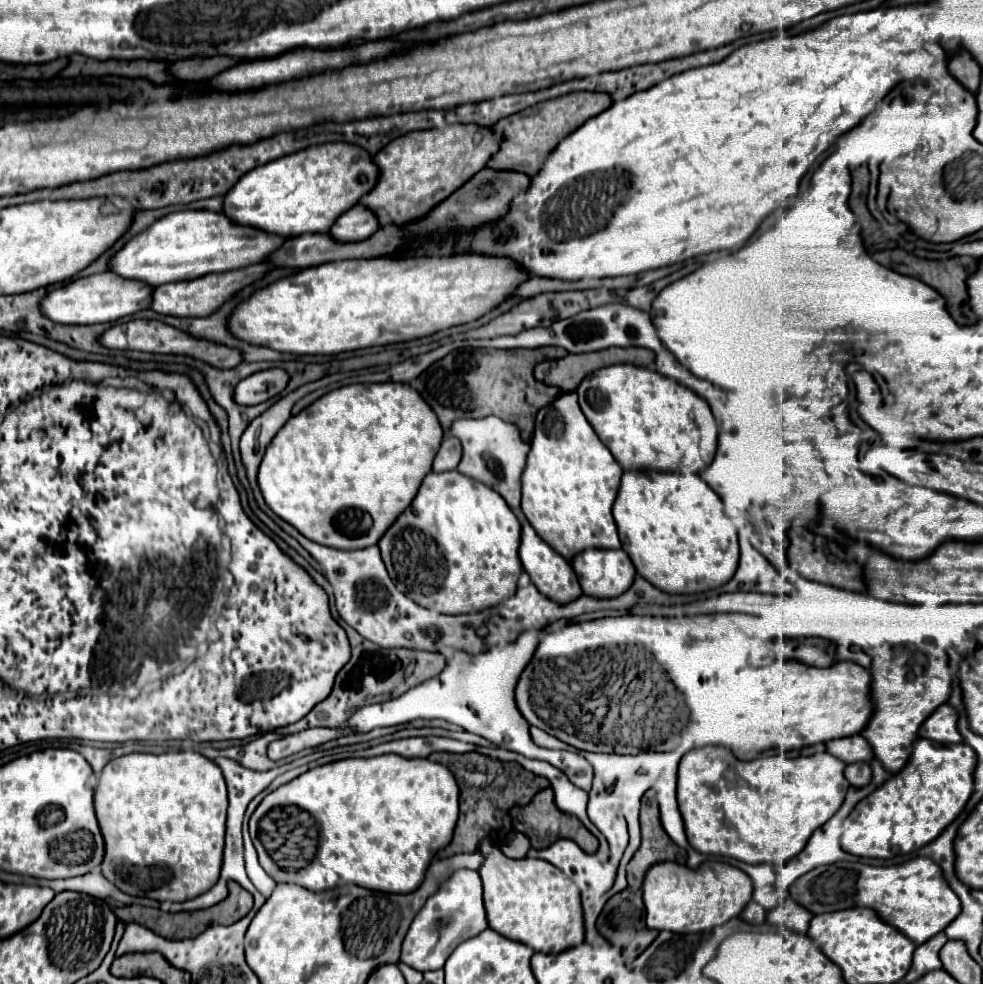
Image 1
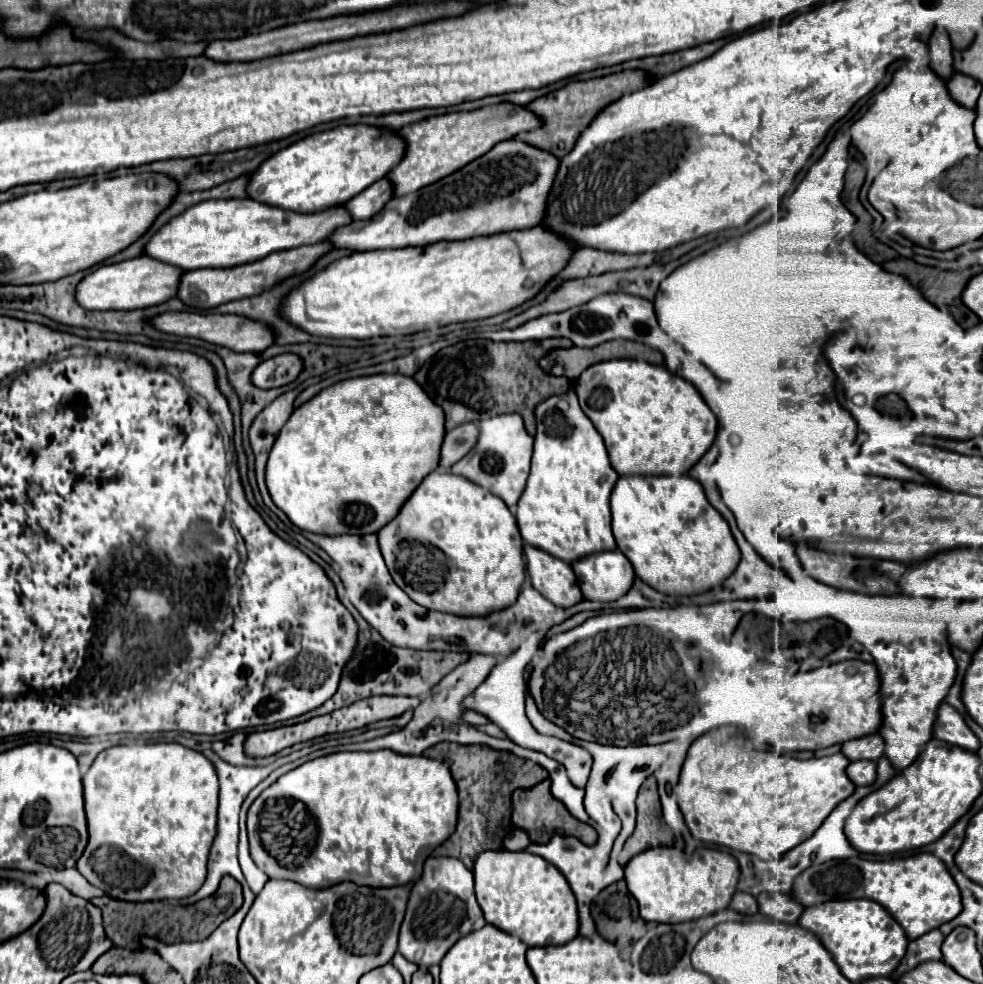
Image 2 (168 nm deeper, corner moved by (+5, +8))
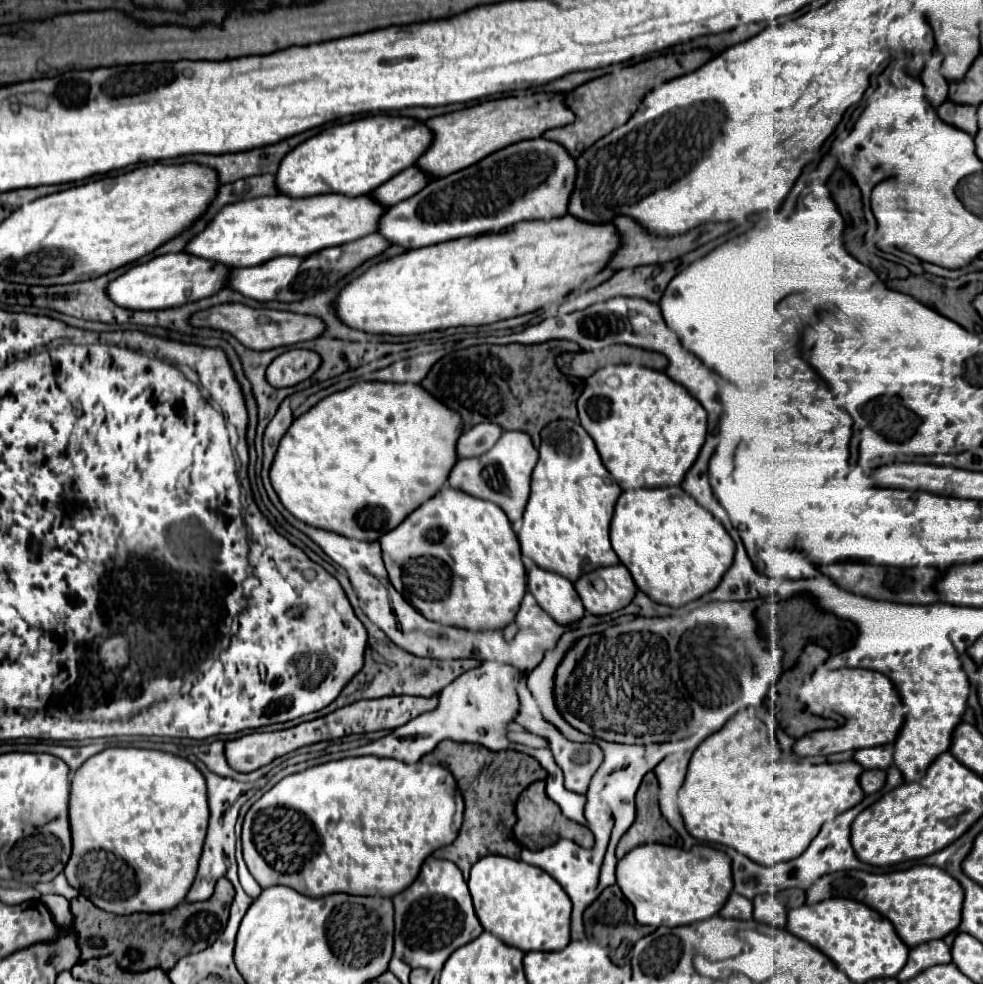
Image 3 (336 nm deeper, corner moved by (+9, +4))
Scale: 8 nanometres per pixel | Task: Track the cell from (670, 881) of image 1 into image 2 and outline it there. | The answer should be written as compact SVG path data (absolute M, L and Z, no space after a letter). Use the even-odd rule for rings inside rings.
M657 846L633 856L623 870L627 888L639 902L641 918L667 924L697 920L727 908L739 882L737 860L711 848L699 848L689 856L677 848Z

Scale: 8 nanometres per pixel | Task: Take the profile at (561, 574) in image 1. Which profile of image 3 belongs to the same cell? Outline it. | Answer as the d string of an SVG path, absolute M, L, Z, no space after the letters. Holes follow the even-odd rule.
M533 566L527 574L527 588L535 596L537 604L559 624L571 624L585 614L573 582L561 574Z

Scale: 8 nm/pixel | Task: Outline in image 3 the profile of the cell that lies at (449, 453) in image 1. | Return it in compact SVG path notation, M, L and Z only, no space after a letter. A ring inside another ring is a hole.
M477 424L465 430L457 440L457 458L471 458L485 454L501 436L501 428L495 424Z

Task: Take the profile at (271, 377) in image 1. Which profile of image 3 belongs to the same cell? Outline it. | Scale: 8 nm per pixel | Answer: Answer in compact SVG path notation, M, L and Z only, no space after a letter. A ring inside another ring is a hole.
M289 350L275 358L267 368L267 382L275 388L287 388L309 378L321 364L319 354L311 350Z

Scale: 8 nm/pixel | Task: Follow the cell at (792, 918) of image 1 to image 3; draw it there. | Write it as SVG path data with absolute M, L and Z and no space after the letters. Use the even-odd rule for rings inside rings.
M759 894L753 898L753 918L763 924L785 928L787 908L773 894Z

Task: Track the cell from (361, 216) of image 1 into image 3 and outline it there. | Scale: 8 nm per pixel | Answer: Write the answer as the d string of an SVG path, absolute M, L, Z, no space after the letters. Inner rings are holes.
M415 166L395 174L391 180L387 180L385 184L381 184L377 190L371 192L371 198L381 204L383 208L395 206L395 202L401 202L413 194L417 194L425 184L427 184L427 176L421 174Z

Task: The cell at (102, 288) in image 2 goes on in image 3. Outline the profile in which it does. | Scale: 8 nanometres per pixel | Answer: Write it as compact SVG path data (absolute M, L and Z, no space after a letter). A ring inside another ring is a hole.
M183 252L165 254L165 256L155 256L143 264L135 264L125 274L111 280L105 288L105 294L113 304L127 310L163 310L217 294L227 274L229 274L227 266L217 266L213 262L205 262L201 258L193 258Z

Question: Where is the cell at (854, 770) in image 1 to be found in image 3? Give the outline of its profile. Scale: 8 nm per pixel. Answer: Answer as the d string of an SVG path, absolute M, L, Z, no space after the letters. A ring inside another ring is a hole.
M863 770L859 776L859 784L865 794L877 792L885 782L885 770Z

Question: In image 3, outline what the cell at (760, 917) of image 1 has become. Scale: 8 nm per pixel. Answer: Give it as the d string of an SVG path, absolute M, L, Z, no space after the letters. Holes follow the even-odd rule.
M735 892L729 896L729 900L725 902L725 906L719 912L719 916L723 916L723 918L739 918L739 920L751 920L751 914L753 914L751 900L747 900L745 896L739 896Z

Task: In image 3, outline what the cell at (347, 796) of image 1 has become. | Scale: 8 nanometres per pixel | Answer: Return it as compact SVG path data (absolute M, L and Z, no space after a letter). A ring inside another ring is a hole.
M377 756L343 758L285 776L265 792L245 816L243 858L261 888L283 884L313 898L335 892L393 898L411 886L429 854L457 838L461 816L461 792L441 765L405 764Z

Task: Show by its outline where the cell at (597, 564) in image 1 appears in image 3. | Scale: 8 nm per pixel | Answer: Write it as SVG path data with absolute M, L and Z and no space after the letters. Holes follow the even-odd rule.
M615 564L583 574L575 582L575 590L579 592L585 610L599 616L625 608L633 600L637 586L629 570L623 564Z

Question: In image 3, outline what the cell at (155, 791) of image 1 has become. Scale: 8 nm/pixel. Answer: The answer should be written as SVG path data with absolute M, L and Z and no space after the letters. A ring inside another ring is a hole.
M105 748L73 776L69 822L73 854L65 866L65 876L81 896L113 914L171 910L183 902L197 874L209 822L207 784L197 766L181 756L161 750Z

